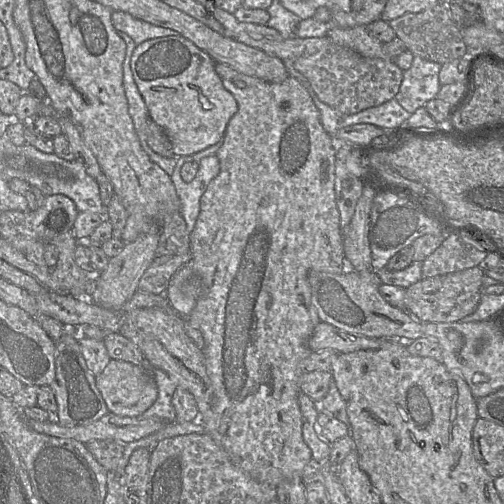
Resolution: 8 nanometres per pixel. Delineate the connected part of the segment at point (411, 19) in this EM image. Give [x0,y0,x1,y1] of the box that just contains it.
[389,1,468,64]

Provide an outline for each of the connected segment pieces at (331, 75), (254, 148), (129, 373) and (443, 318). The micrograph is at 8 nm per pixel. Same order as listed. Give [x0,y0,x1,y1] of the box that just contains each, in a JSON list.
[[213,7,404,114],[186,62,345,487],[95,359,158,417],[405,266,484,322]]

